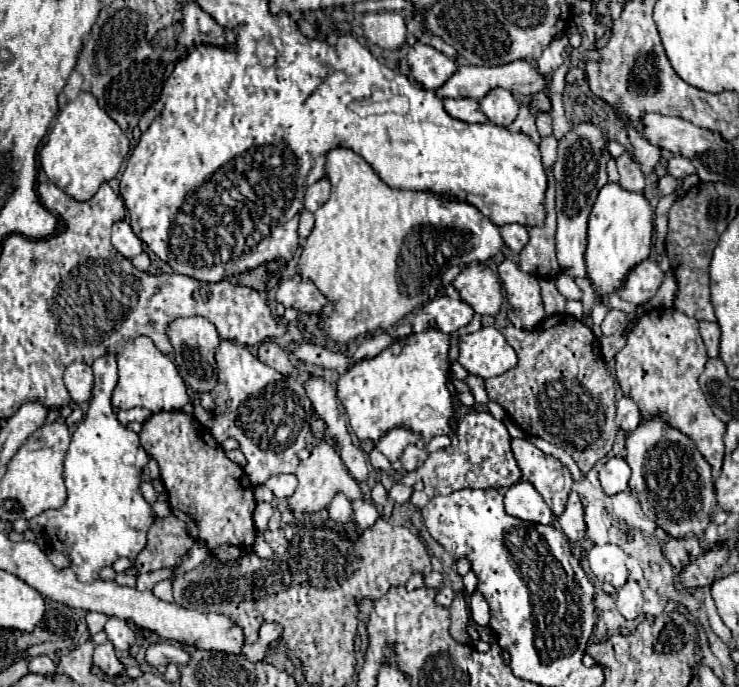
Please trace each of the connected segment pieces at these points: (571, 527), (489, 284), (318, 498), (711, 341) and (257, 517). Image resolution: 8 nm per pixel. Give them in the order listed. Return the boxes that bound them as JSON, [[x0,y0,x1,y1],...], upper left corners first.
[[558,491,586,541],[452,263,504,315],[290,441,362,513],[700,321,720,357],[254,503,274,531]]

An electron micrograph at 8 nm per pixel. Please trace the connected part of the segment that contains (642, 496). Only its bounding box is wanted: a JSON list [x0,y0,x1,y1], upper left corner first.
[626,417,716,537]

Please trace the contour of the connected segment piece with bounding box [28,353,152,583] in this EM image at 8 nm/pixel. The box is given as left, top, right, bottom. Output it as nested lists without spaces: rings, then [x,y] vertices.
[[[104,353],[102,357],[98,357],[92,363],[92,369],[94,369],[94,389],[92,389],[90,407],[88,407],[84,421],[76,427],[76,431],[72,435],[72,443],[70,443],[66,459],[64,459],[64,483],[66,483],[68,499],[60,509],[44,511],[28,521],[32,531],[48,533],[52,547],[70,559],[72,571],[78,575],[80,581],[86,581],[86,583],[98,579],[100,569],[112,565],[118,557],[128,557],[130,561],[134,561],[136,555],[144,549],[146,531],[152,525],[150,505],[144,501],[144,497],[138,491],[140,473],[148,461],[148,455],[140,445],[140,437],[134,431],[130,431],[118,423],[116,413],[110,405],[110,397],[112,397],[112,391],[118,381],[116,355]]]

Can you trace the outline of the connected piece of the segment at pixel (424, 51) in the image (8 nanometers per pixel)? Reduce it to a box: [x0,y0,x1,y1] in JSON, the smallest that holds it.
[408,41,458,91]

